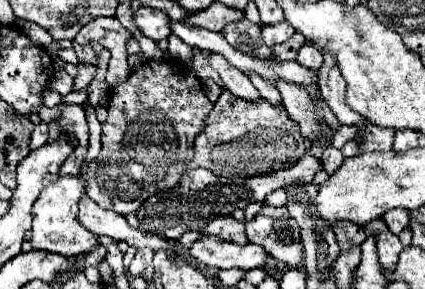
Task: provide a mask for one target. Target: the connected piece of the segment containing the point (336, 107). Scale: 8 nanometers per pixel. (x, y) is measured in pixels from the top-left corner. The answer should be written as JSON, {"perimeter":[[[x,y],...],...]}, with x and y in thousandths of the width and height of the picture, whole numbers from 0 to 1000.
{"perimeter":[[[760,183],[765,211],[751,246],[751,322],[779,370],[779,384],[793,398],[802,433],[821,433],[840,446],[835,488],[854,488],[854,446],[864,439],[864,419],[845,405],[816,356],[812,356],[812,280],[798,253],[798,232],[779,183]]]}

